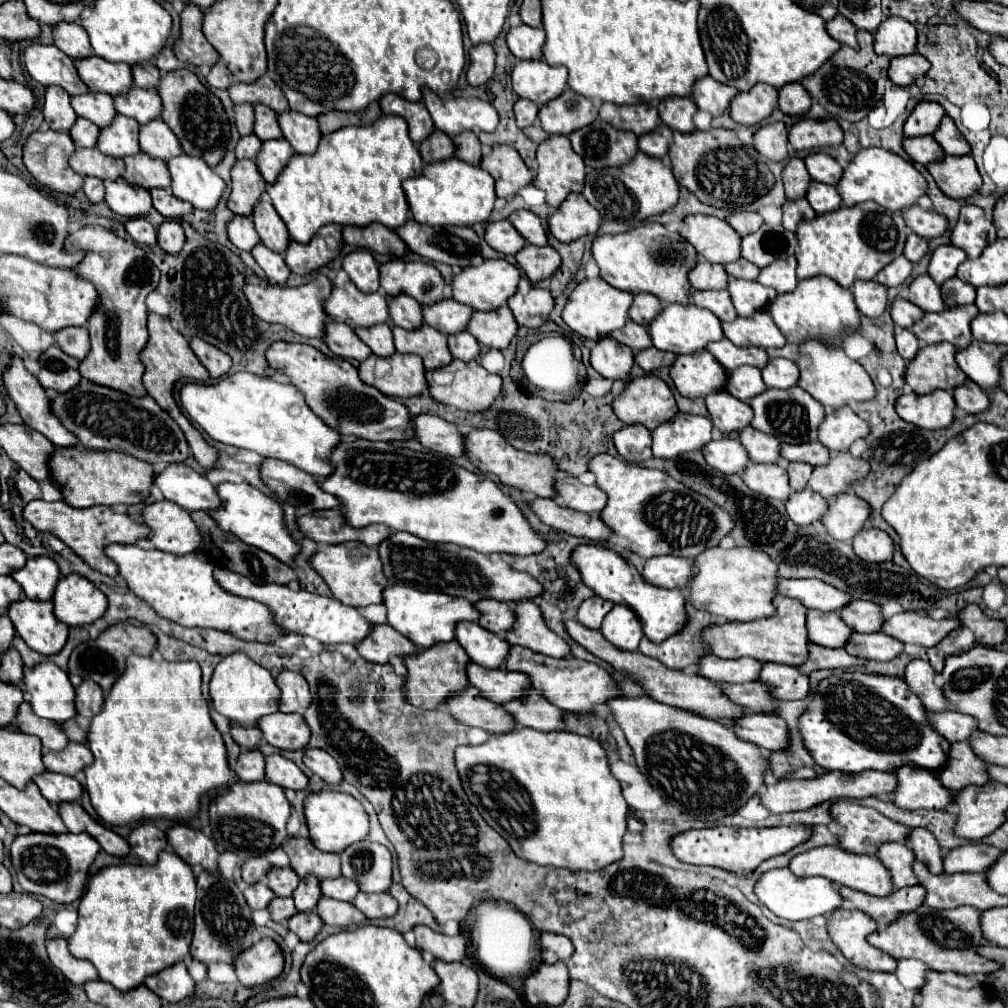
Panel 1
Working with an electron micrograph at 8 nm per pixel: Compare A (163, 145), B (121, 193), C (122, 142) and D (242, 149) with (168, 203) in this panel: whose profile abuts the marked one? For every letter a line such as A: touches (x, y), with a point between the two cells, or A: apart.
A: apart
B: touches (151, 198)
C: apart
D: apart

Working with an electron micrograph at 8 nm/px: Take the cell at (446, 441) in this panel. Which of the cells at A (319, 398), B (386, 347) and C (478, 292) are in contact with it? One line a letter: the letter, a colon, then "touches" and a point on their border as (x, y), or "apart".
A: touches (411, 426)
B: apart
C: apart

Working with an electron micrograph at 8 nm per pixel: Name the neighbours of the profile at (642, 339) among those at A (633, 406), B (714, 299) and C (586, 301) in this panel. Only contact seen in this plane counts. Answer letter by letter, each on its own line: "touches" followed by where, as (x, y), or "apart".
A: apart
B: apart
C: touches (619, 328)

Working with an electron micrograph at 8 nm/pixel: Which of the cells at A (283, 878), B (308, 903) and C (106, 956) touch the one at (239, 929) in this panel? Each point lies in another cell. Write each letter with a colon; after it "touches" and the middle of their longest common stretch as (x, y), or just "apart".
A: apart
B: apart
C: touches (193, 915)

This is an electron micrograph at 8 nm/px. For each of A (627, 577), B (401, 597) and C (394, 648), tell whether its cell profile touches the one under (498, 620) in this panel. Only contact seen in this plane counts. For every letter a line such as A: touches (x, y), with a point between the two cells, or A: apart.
A: apart
B: touches (477, 611)
C: apart

